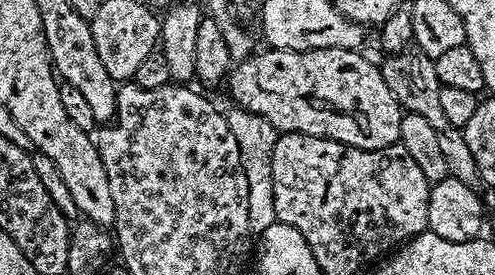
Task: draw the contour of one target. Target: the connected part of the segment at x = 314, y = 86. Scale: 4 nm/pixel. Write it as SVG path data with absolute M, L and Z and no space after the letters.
M269 47L263 50L263 53L255 51L241 58L231 68L228 86L237 108L247 109L250 113L268 119L268 123L272 123L279 134L303 133L327 137L361 149L383 149L401 142L400 123L404 110L392 91L388 91L388 83L384 83L381 68L377 64L373 65L368 58L361 57L361 52L352 49L292 51Z

